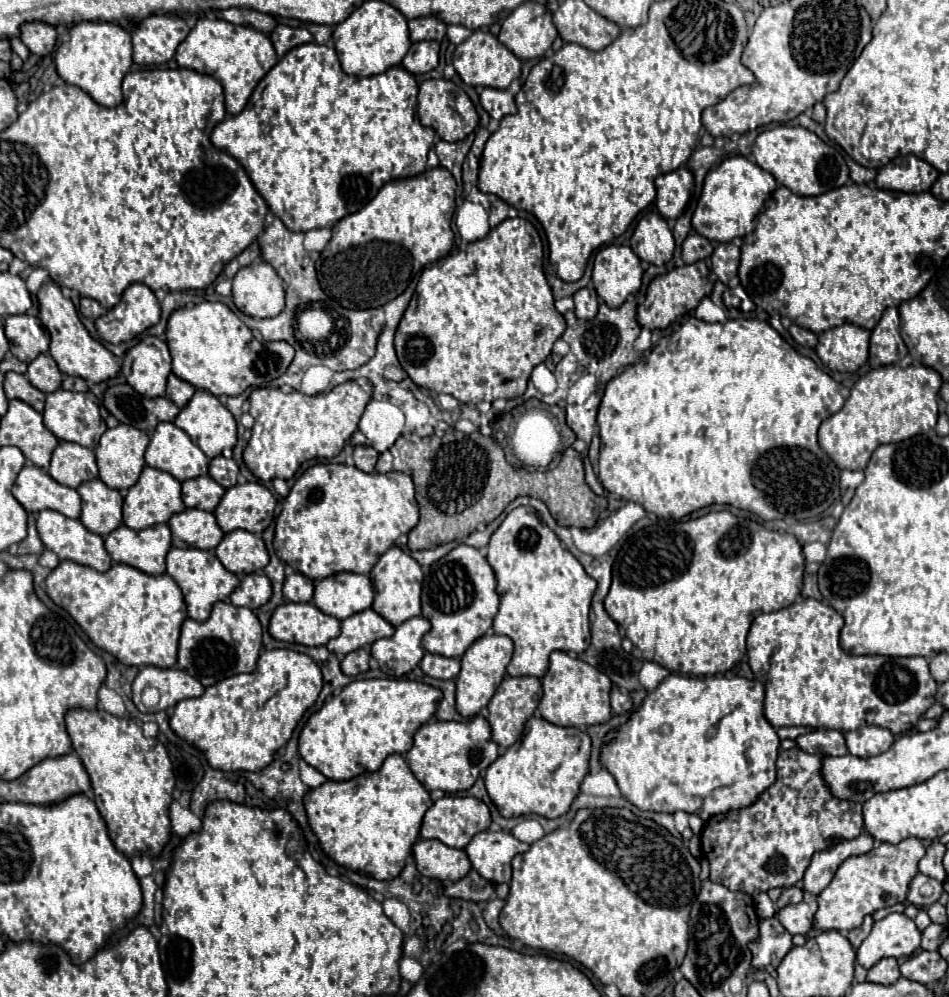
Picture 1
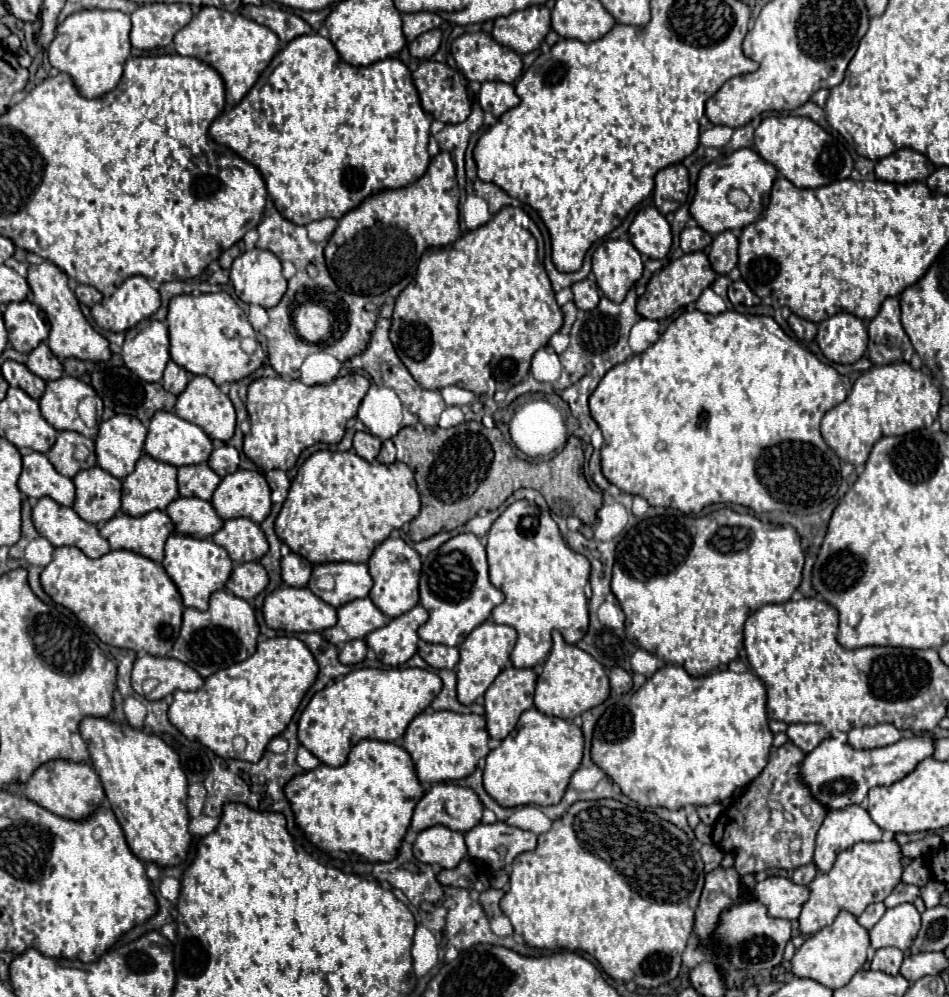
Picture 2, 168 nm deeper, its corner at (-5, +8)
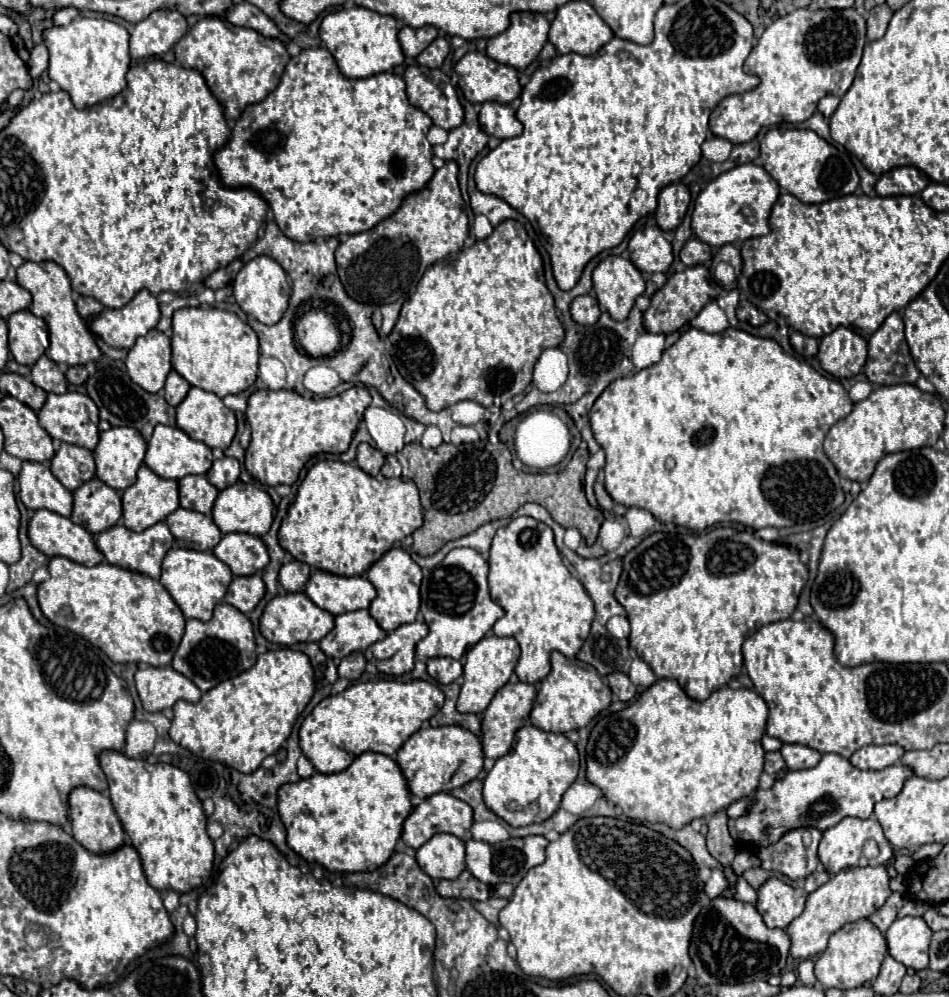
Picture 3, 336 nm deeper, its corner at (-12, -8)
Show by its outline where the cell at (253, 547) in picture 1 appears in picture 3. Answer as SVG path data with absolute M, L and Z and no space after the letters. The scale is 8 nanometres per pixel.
M231 532L221 538L213 554L225 562L235 576L259 574L269 564L269 554L259 536Z

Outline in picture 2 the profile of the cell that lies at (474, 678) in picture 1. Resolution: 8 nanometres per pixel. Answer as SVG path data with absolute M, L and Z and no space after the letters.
M484 622L478 628L474 628L464 644L460 646L460 662L458 662L458 700L462 704L472 704L478 698L484 696L488 686L494 682L494 678L504 670L510 652L516 644L516 630L512 626L500 626L494 622Z

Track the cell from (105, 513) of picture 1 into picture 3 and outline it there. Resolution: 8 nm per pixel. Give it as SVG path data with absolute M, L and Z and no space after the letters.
M91 478L73 492L73 512L69 518L91 534L99 534L115 526L121 516L119 492L103 484L99 478Z

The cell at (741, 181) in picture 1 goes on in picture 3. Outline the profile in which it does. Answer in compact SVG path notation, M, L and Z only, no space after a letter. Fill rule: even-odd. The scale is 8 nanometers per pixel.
M741 164L735 166L723 174L719 174L715 180L707 184L707 188L697 196L693 216L691 216L691 228L693 234L703 240L705 244L719 248L723 244L741 244L747 238L755 236L765 236L769 230L769 214L779 198L779 186L777 182L765 172L763 166L757 164ZM749 206L755 222L747 222L741 214L739 208Z

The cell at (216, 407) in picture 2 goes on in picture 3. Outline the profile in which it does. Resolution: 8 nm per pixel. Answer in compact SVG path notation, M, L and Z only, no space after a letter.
M191 388L177 406L177 428L209 448L225 450L235 436L237 422L219 396Z

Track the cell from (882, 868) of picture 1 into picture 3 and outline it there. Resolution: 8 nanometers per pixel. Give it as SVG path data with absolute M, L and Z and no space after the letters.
M881 864L865 866L865 868L843 868L841 872L833 874L829 882L825 882L823 886L819 886L815 892L807 896L803 914L785 928L791 940L789 956L807 960L821 954L827 948L831 934L835 934L847 922L869 918L877 908L885 904L889 894L891 894L889 874L887 874L887 868Z

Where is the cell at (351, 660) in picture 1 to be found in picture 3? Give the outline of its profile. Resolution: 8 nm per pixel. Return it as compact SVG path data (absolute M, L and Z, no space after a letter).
M351 652L349 656L345 656L341 660L341 664L337 666L337 674L339 678L345 678L349 682L357 680L365 670L365 656L363 652Z

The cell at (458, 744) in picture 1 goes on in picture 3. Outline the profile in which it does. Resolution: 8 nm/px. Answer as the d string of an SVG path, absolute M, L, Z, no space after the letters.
M437 726L437 728L421 728L417 730L397 752L395 762L399 764L403 776L407 778L407 786L413 796L429 798L437 792L449 792L459 788L483 770L483 748L481 740L459 726Z

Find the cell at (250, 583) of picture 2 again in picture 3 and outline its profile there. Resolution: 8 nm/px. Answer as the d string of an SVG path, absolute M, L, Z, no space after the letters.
M259 574L235 576L229 584L223 600L227 604L235 606L237 610L241 610L243 614L249 614L259 604L263 594L265 594L265 584L263 584Z

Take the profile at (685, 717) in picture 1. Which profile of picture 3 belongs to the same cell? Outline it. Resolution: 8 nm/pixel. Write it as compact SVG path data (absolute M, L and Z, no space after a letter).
M663 678L663 680L657 680L653 686L649 686L631 706L627 706L625 710L621 712L615 712L615 714L607 714L603 718L597 720L597 724L593 726L591 734L589 734L589 742L587 742L587 756L585 756L585 762L587 762L587 780L591 784L595 784L603 796L607 800L611 800L613 804L617 804L625 816L633 818L633 820L647 820L647 822L663 822L671 828L683 828L685 824L689 824L691 820L695 818L703 818L703 816L711 816L715 814L717 810L725 810L731 802L737 802L739 798L745 798L745 796L751 796L755 792L755 788L759 786L759 776L763 772L763 758L765 758L765 750L761 746L761 736L765 734L765 722L767 722L767 704L765 700L755 694L753 690L747 690L747 688L739 688L739 690L731 690L731 688L719 688L715 690L707 700L703 702L697 702L697 700L691 700L675 680L671 678Z

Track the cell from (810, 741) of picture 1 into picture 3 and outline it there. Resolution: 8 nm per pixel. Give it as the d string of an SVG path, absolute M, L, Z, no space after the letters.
M783 744L783 748L779 752L787 764L787 770L813 768L821 760L821 754L817 750L811 750L807 746L799 746L799 744Z

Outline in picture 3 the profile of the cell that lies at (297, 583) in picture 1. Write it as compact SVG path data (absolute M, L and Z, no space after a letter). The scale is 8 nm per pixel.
M291 560L281 566L279 570L279 582L287 592L299 592L303 590L305 582L309 580L311 568L299 560Z

